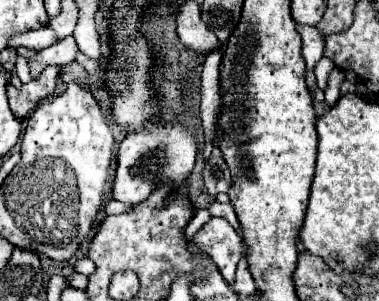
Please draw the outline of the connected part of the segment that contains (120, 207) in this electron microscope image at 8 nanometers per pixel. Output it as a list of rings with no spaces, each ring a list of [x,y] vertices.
[[[110,200],[104,210],[106,210],[106,214],[122,214],[122,212],[134,210],[134,204],[124,204],[124,202],[118,202],[118,200]]]

